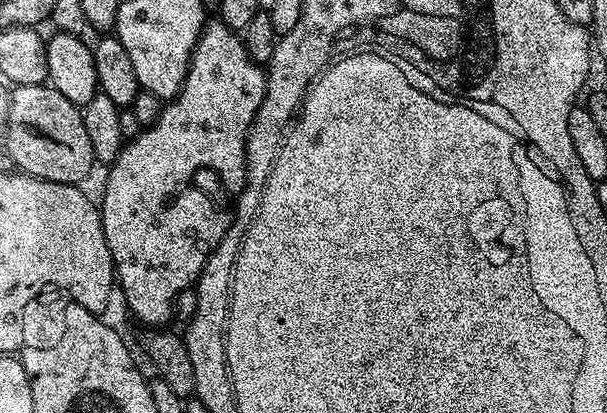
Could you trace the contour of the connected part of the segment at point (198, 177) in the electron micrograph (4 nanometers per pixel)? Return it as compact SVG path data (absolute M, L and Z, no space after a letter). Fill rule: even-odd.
M222 21L208 22L197 41L195 51L191 55L191 64L179 92L174 99L170 100L162 108L155 123L150 126L144 126L137 138L124 142L117 158L106 168L107 184L103 187L103 203L101 202L105 241L109 245L109 253L115 262L115 277L118 290L120 292L123 290L123 295L127 298L128 309L144 323L144 328L159 329L164 325L170 324L167 322L173 319L175 299L198 280L205 261L213 253L213 249L217 249L217 245L221 241L221 237L225 237L229 225L235 222L235 202L238 201L239 195L243 192L243 186L247 180L245 141L247 140L249 129L253 125L255 110L261 105L266 88L267 72L260 64L251 60L243 44L240 32L225 26Z

